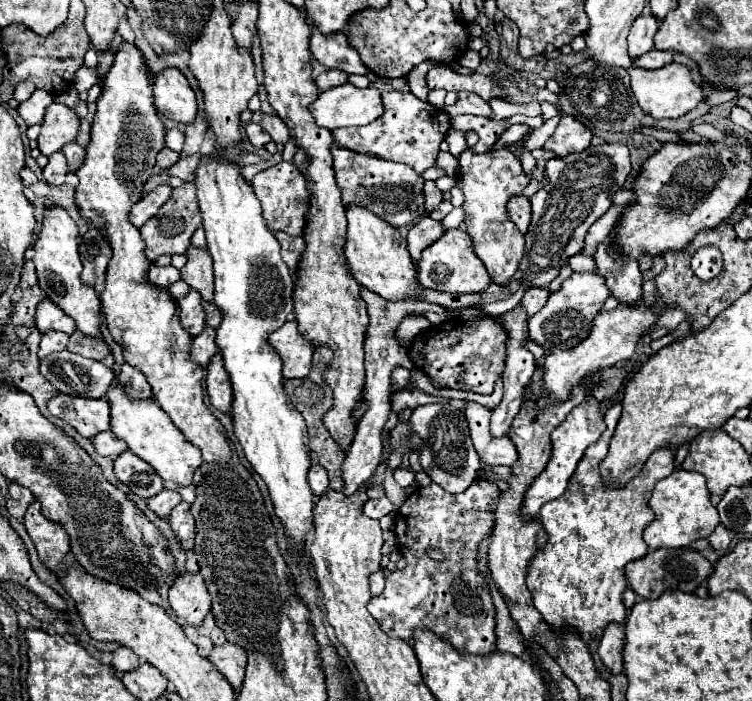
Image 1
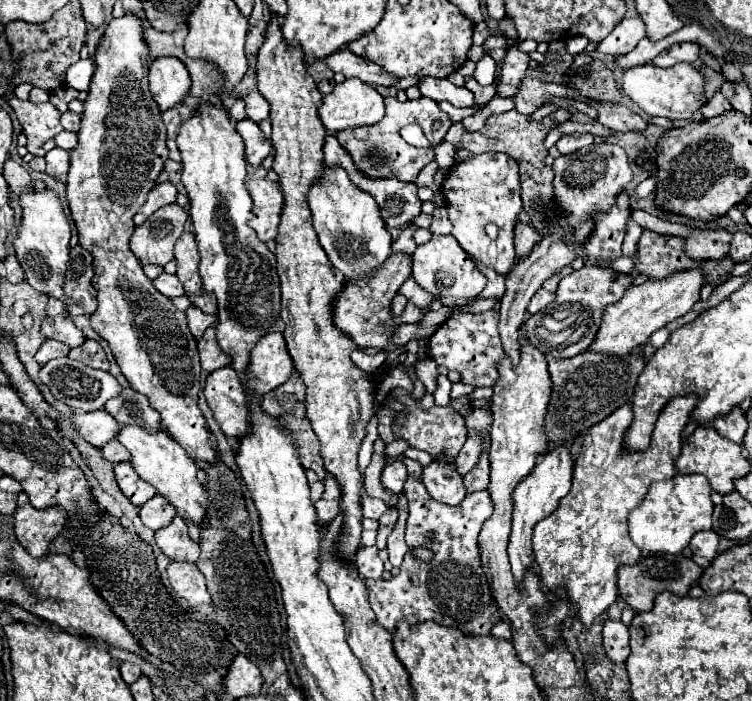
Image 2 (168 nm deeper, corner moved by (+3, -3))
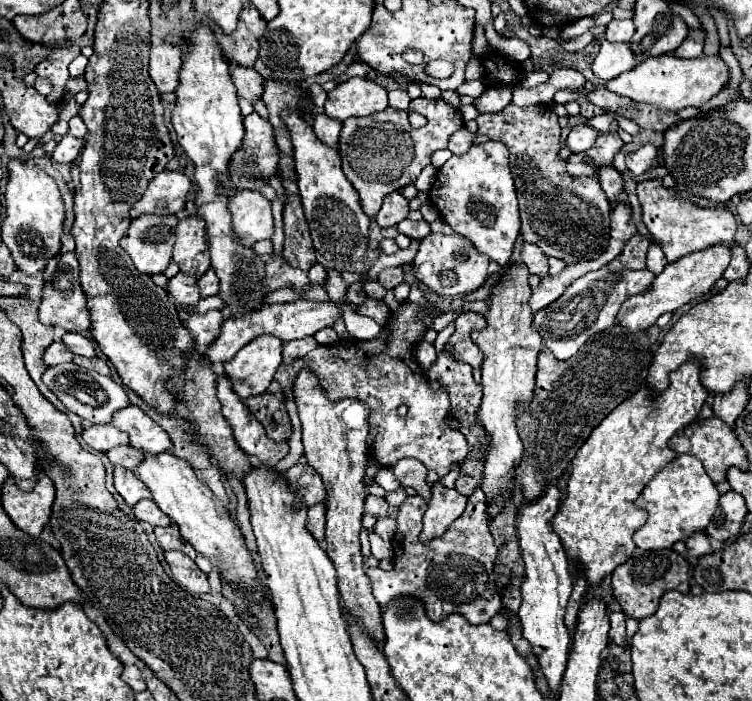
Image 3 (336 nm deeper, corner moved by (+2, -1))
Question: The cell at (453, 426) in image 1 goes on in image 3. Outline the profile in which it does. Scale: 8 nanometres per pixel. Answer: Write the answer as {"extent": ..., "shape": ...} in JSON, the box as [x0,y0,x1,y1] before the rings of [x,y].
{"extent":[419,482,467,544],"shape":[[[441,482],[431,486],[431,494],[433,496],[423,518],[423,532],[419,534],[419,540],[425,544],[439,538],[447,526],[463,514],[467,502],[463,494],[459,494],[455,488],[445,488]]]}

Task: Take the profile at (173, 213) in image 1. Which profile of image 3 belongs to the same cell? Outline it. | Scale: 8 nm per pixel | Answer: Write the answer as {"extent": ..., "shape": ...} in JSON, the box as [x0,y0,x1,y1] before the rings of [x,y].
{"extent":[121,214,179,274],"shape":[[[143,214],[131,222],[121,238],[121,246],[129,252],[137,270],[157,274],[167,268],[171,262],[177,224],[179,220],[175,216],[155,214]]]}

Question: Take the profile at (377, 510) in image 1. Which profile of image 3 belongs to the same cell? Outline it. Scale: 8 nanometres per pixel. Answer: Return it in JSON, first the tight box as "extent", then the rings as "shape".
{"extent":[365,496,387,518],"shape":[[[367,496],[365,500],[365,512],[377,516],[377,518],[387,518],[387,502],[383,498],[377,498],[377,496]]]}

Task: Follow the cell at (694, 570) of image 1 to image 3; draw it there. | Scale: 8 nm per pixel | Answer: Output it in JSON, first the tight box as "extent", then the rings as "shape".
{"extent":[611,548,691,620],"shape":[[[637,548],[623,566],[615,568],[615,572],[611,574],[611,586],[615,600],[621,604],[623,612],[635,620],[641,620],[645,616],[655,614],[659,598],[665,592],[679,590],[681,594],[689,594],[689,572],[691,564],[687,562],[687,558],[677,554],[673,548],[657,552],[643,552]]]}

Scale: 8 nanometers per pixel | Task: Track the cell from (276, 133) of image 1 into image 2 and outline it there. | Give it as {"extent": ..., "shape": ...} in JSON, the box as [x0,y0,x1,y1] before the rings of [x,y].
{"extent":[240,90,270,122],"shape":[[[250,90],[246,94],[240,96],[246,104],[246,112],[248,112],[248,118],[254,120],[254,122],[260,122],[268,116],[270,108],[268,108],[268,100],[258,92],[258,90]]]}

